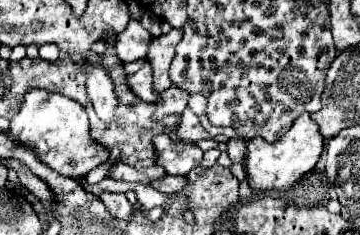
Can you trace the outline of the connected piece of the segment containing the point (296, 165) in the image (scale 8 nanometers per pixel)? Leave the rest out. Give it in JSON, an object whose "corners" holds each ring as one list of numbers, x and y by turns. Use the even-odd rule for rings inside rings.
{"corners":[[303,114,293,122,291,130,285,136,281,136,281,140,269,144,261,138,253,138,247,142,247,154,245,154,247,182,253,192,287,190,301,176,305,176,311,168,315,168,315,164,321,156,321,150,323,150,323,136,321,136,317,124,311,120,311,116]]}

